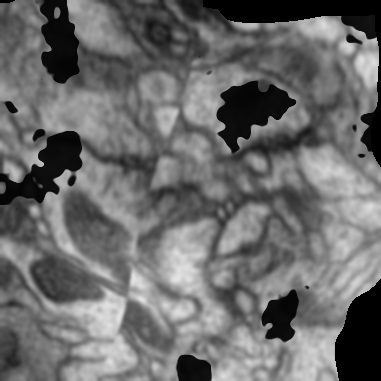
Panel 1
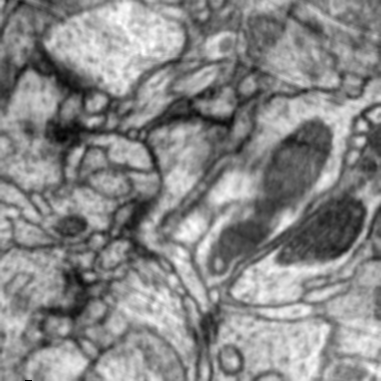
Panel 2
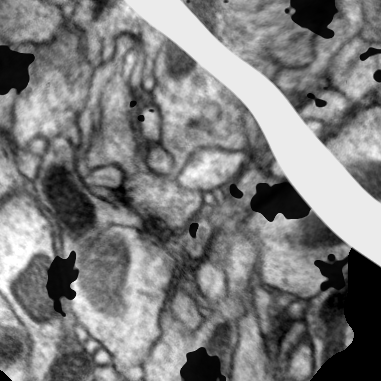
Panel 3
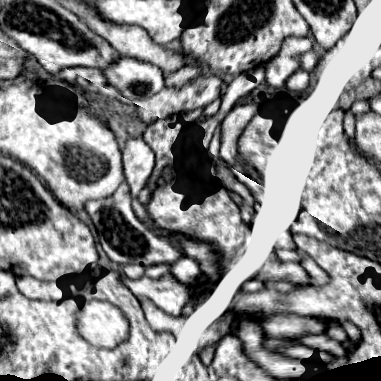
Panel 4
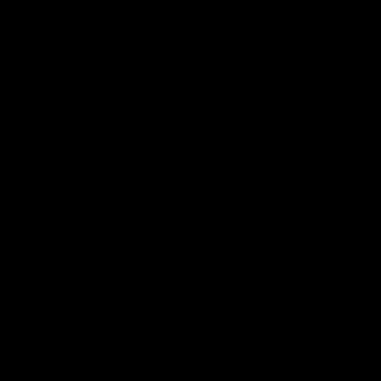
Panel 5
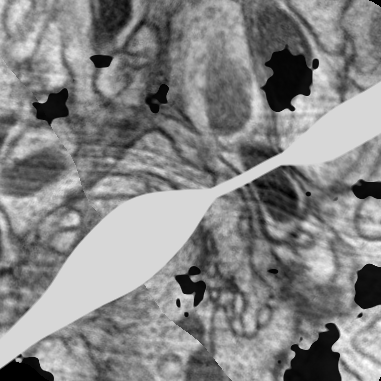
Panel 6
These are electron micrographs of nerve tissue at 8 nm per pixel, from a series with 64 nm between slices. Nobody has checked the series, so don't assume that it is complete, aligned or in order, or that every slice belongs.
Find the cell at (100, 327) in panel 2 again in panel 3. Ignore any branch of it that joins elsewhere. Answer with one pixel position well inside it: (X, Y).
(53, 90)

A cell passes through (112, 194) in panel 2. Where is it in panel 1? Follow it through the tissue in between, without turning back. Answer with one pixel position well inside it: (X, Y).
(258, 264)

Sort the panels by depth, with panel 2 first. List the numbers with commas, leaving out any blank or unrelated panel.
2, 1, 3, 6, 4

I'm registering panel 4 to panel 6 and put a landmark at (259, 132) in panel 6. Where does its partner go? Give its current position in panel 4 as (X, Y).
(84, 202)

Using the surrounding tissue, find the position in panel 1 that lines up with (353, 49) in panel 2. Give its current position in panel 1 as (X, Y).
(19, 85)

